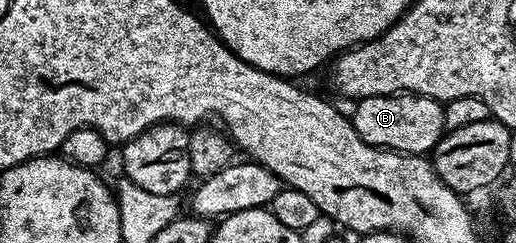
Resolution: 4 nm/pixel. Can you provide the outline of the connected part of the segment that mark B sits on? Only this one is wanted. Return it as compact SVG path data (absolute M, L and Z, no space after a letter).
M383 94L362 98L356 102L356 110L350 117L352 127L366 144L379 146L381 150L397 150L399 154L427 155L435 150L446 133L444 106L435 98L421 94Z

